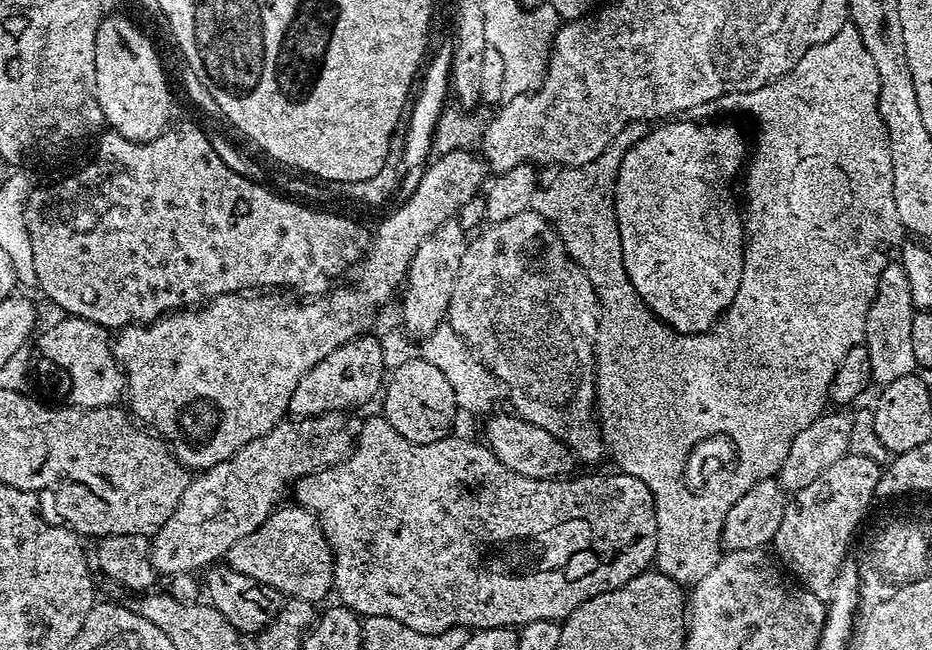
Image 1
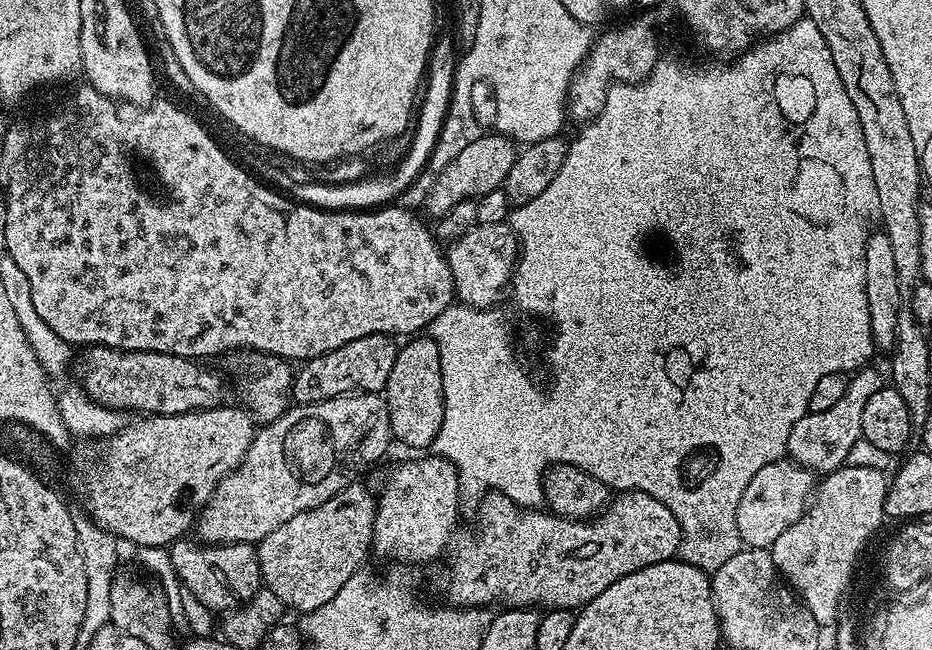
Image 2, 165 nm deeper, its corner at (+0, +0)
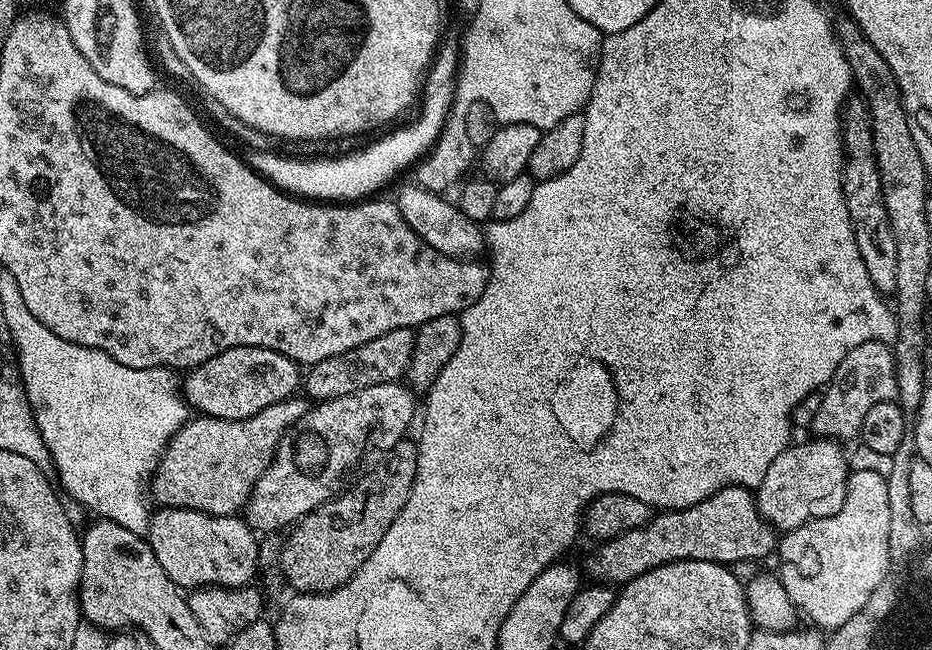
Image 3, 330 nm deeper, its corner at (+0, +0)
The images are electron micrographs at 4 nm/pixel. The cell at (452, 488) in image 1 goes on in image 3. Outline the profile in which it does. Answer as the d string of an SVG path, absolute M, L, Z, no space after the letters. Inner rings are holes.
M730 484L728 485L728 487L723 488L722 490L718 490L716 493L714 493L713 496L707 496L707 498L705 498L705 500L703 500L702 502L691 504L689 508L685 508L683 510L661 511L659 514L653 515L652 519L648 521L648 524L646 526L642 526L641 528L632 528L629 532L623 532L622 535L616 536L613 540L601 543L599 545L600 552L598 554L598 560L607 574L607 576L605 576L607 583L613 586L623 586L627 584L629 580L638 578L639 576L646 574L650 570L661 568L662 566L666 566L667 564L673 564L674 562L678 562L679 560L712 560L715 564L723 564L725 566L737 566L736 564L742 563L743 560L760 560L763 558L763 556L770 555L771 552L773 555L774 549L777 547L777 544L777 529L773 528L767 520L764 520L762 518L762 514L758 510L758 506L756 505L756 497L754 495L753 489L743 487L739 484Z

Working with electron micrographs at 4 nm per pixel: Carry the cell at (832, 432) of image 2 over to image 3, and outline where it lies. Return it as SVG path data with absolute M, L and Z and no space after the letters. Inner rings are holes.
M881 340L862 342L862 346L854 346L854 350L842 358L840 368L828 381L822 406L818 406L818 414L814 414L811 431L817 437L837 442L855 441L860 434L862 418L866 418L870 406L878 400L896 400L897 390L893 349Z

